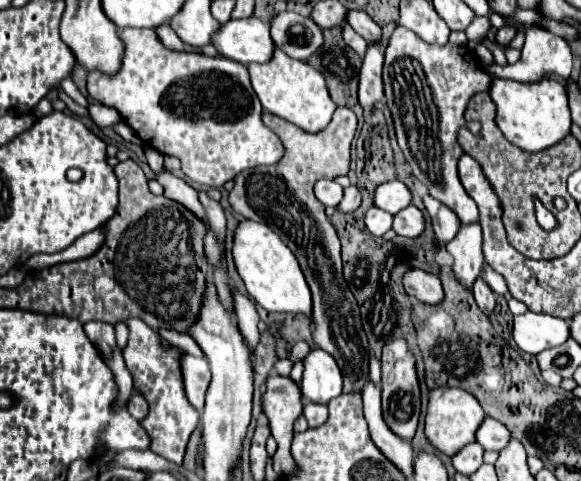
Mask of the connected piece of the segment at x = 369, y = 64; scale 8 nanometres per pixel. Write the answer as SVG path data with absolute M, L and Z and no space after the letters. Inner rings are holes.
M370 45L362 61L360 85L358 85L358 99L364 111L372 111L374 105L384 99L382 63L384 63L384 53L380 51L378 45Z

